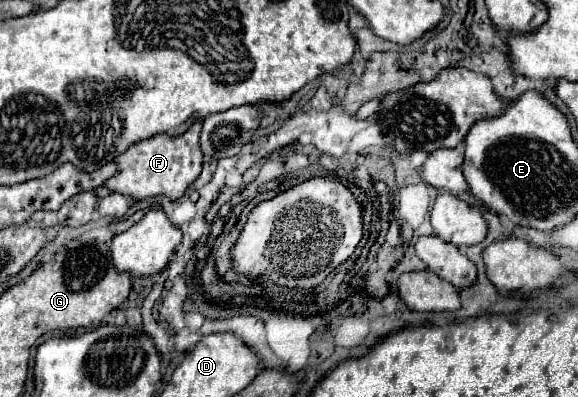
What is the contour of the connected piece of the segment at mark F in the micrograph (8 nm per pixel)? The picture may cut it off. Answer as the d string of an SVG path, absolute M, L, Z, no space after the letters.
M194 123L182 137L156 135L156 139L146 139L144 143L130 147L124 155L120 155L120 159L116 159L116 163L120 163L120 171L108 179L106 187L114 189L116 193L132 195L136 201L156 195L166 195L172 201L178 201L202 171L200 127L202 123Z

